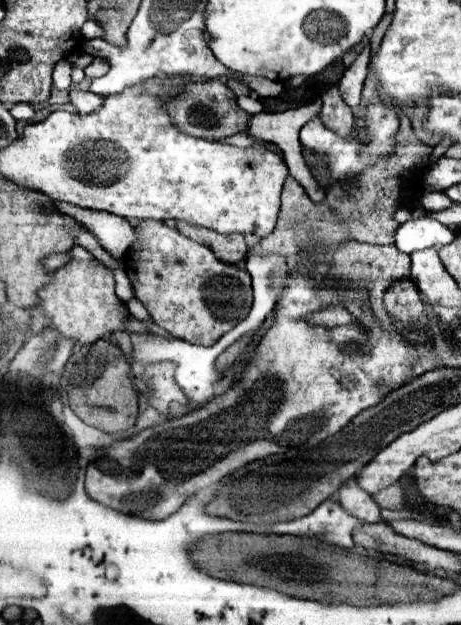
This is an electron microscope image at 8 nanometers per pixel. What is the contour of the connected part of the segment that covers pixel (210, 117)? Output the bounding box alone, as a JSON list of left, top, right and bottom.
[165,80,249,140]

